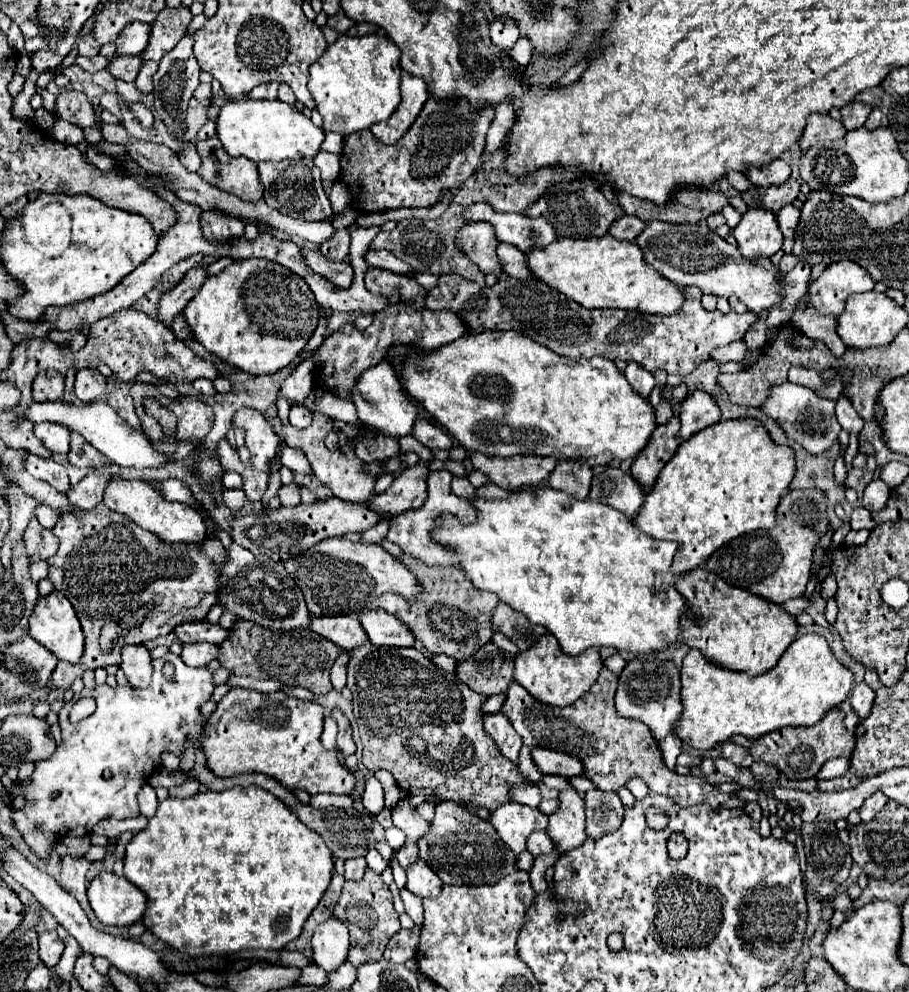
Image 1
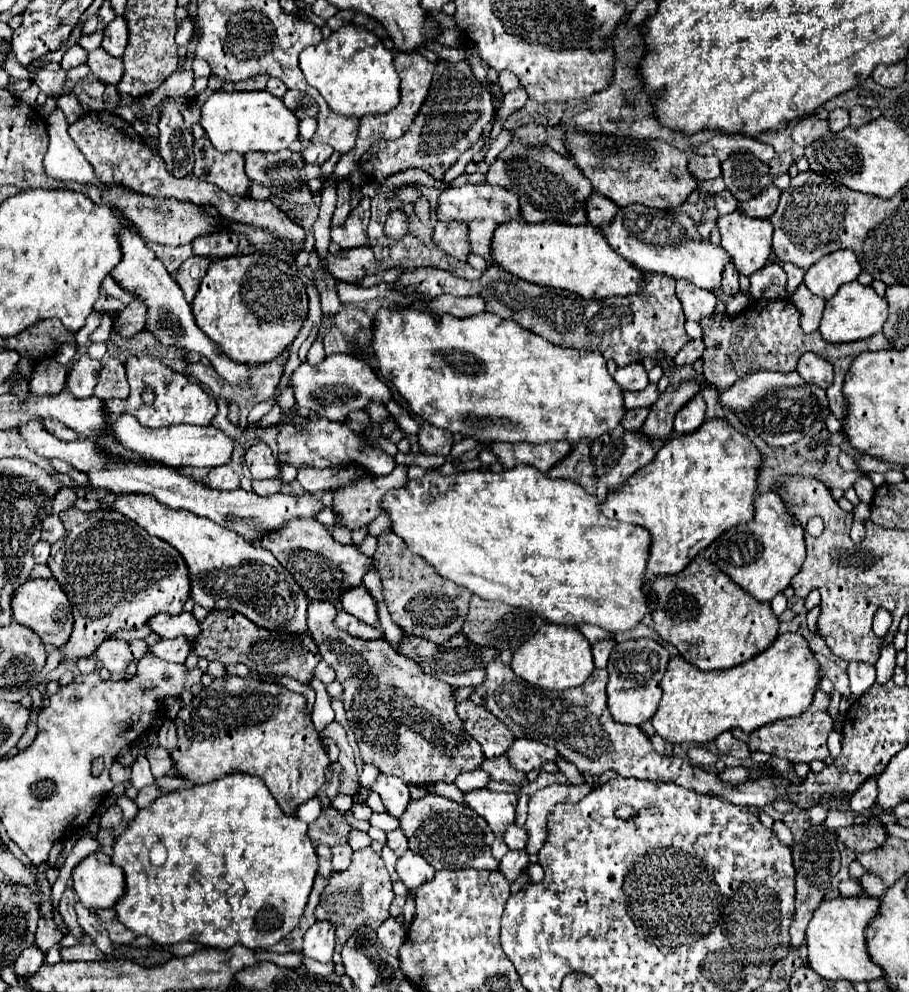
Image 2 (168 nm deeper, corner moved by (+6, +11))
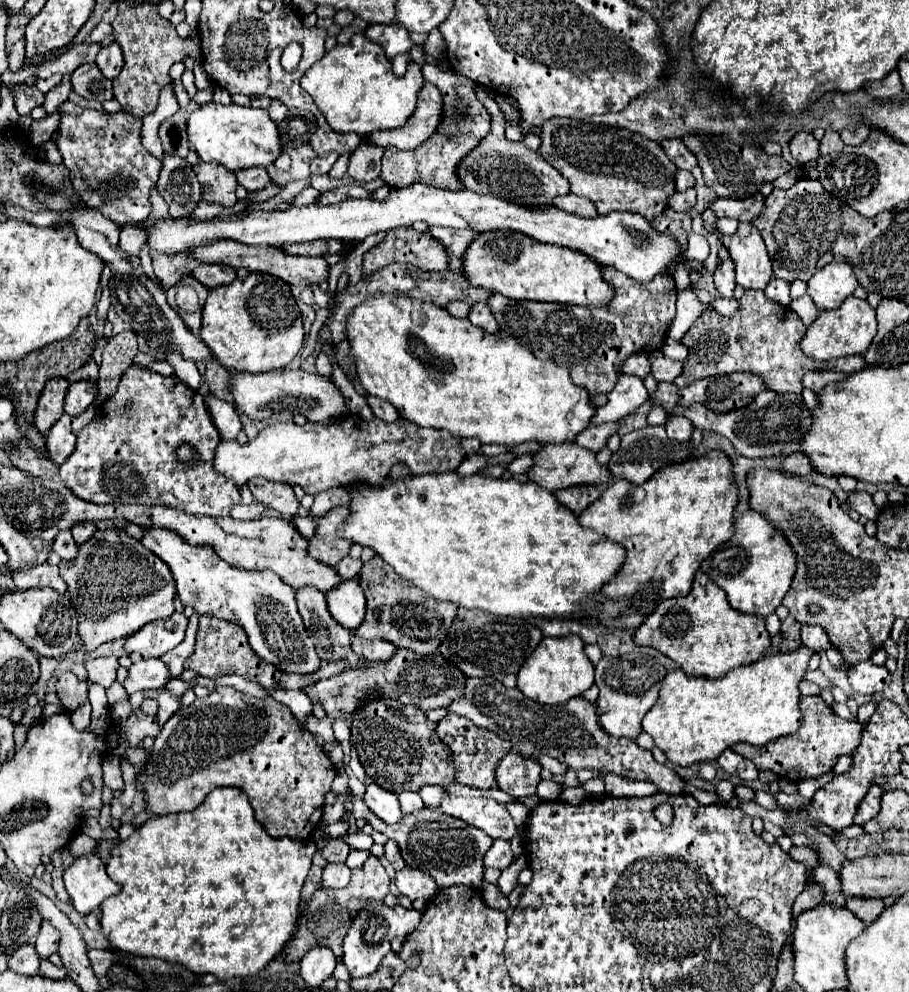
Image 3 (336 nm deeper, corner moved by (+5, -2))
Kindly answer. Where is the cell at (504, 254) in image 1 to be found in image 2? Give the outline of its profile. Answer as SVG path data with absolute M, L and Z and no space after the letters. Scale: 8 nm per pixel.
M482 220L482 222L470 222L470 244L472 252L482 256L486 262L492 262L492 234L496 232L496 222Z

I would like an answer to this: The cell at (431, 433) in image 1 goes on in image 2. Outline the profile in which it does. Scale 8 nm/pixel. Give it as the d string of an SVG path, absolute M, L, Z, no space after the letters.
M390 400L390 402L386 404L386 410L394 416L396 424L398 424L406 434L418 434L420 424L416 422L416 418L414 418L402 404L398 404L396 400Z

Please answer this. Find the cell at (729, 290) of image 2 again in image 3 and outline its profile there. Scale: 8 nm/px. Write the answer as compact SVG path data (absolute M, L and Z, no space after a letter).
M727 257L727 259L717 267L713 279L715 279L715 287L717 287L717 291L719 291L721 297L733 297L735 271L733 271L733 261L731 261L731 257Z

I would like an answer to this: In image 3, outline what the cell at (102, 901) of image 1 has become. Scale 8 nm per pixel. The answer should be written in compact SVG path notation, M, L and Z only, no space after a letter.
M95 853L81 855L63 873L67 893L71 903L81 915L89 915L99 909L99 905L119 893L119 885L105 873L103 861Z

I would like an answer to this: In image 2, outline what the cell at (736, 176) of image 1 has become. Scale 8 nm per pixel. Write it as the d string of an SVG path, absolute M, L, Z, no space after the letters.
M704 156L704 158L698 158L698 160L690 160L688 162L688 170L692 172L692 176L696 180L710 180L710 178L716 178L722 174L720 170L720 160L718 158L712 158L712 156Z

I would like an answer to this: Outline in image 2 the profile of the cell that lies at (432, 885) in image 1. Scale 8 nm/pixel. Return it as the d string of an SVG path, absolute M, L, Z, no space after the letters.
M408 850L404 856L398 858L396 872L398 872L398 878L410 890L414 890L414 888L418 888L424 882L430 882L434 878L434 868L424 858L414 854L412 850Z

